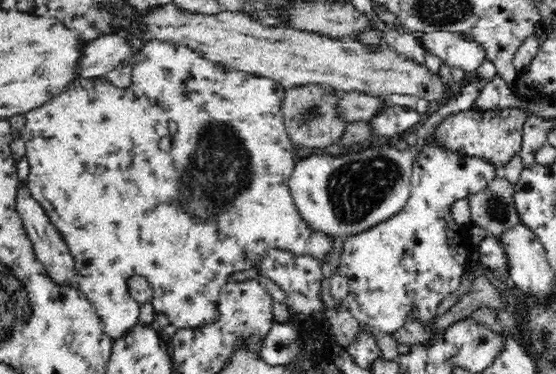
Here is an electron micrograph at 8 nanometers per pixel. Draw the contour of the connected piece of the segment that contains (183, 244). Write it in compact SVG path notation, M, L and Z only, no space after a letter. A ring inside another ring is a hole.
M153 38L148 42L144 42L142 49L140 49L140 51L137 53L137 59L137 63L133 68L130 77L132 83L129 87L120 88L114 85L114 83L112 83L110 80L108 81L108 78L101 79L101 76L98 78L84 79L75 77L74 79L70 79L70 81L67 83L67 88L64 89L64 91L52 96L46 104L42 104L40 107L36 107L33 110L25 113L26 123L17 134L22 140L24 140L25 155L28 157L29 162L29 171L27 173L26 184L31 191L32 197L46 210L46 213L51 217L52 223L57 225L57 228L61 231L61 234L68 242L70 251L75 259L76 273L74 281L80 290L85 292L85 294L88 296L90 302L94 305L94 308L96 308L98 315L104 319L105 330L108 331L114 339L118 339L119 337L126 335L130 330L134 329L139 324L139 315L141 311L140 303L137 301L137 299L134 299L134 296L130 293L129 286L130 278L133 278L135 275L145 277L150 282L152 289L155 291L153 303L157 313L166 314L170 323L175 325L177 328L196 327L196 325L206 323L208 319L211 319L211 317L214 316L215 305L218 302L218 295L221 287L225 283L228 283L228 277L230 277L233 273L238 273L238 271L246 271L246 269L252 269L252 267L258 268L259 263L262 261L262 257L264 253L266 253L266 249L268 247L278 247L286 251L293 251L296 255L314 255L321 260L322 257L324 257L324 253L328 251L328 247L330 247L332 242L327 241L327 239L324 237L319 237L318 234L311 233L310 229L307 229L306 225L303 225L302 218L298 217L298 210L294 205L294 200L292 200L289 187L287 186L287 181L290 179L290 176L292 176L293 170L295 169L296 162L294 159L294 151L297 149L297 147L290 141L290 138L288 138L285 130L285 125L283 122L283 107L287 97L287 90L280 83L275 82L273 79L266 76L254 75L246 71L230 70L230 68L226 68L226 65L214 62L213 60L206 58L206 56L202 56L202 52L198 52L196 47L190 47L190 45L186 44L176 44L176 42L172 42L172 40L166 42L164 40L158 40L158 38ZM164 139L166 139L168 149L164 149L164 147L160 145ZM174 197L178 197L178 201L182 203L182 207L186 207L188 211L200 213L200 215L208 215L214 203L216 203L216 207L220 207L220 205L222 205L224 209L212 211L212 215L210 215L210 217L200 217L200 215L188 213L188 211L180 209L178 205L174 205L174 203L172 203L172 199L174 199Z

